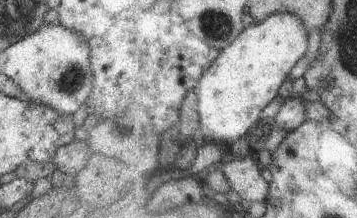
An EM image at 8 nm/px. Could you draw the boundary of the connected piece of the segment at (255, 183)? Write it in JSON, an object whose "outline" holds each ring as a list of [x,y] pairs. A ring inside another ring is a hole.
{"outline":[[[247,156],[243,159],[234,159],[221,166],[224,174],[241,198],[251,202],[267,202],[270,196],[270,184],[263,177],[262,167]]]}

